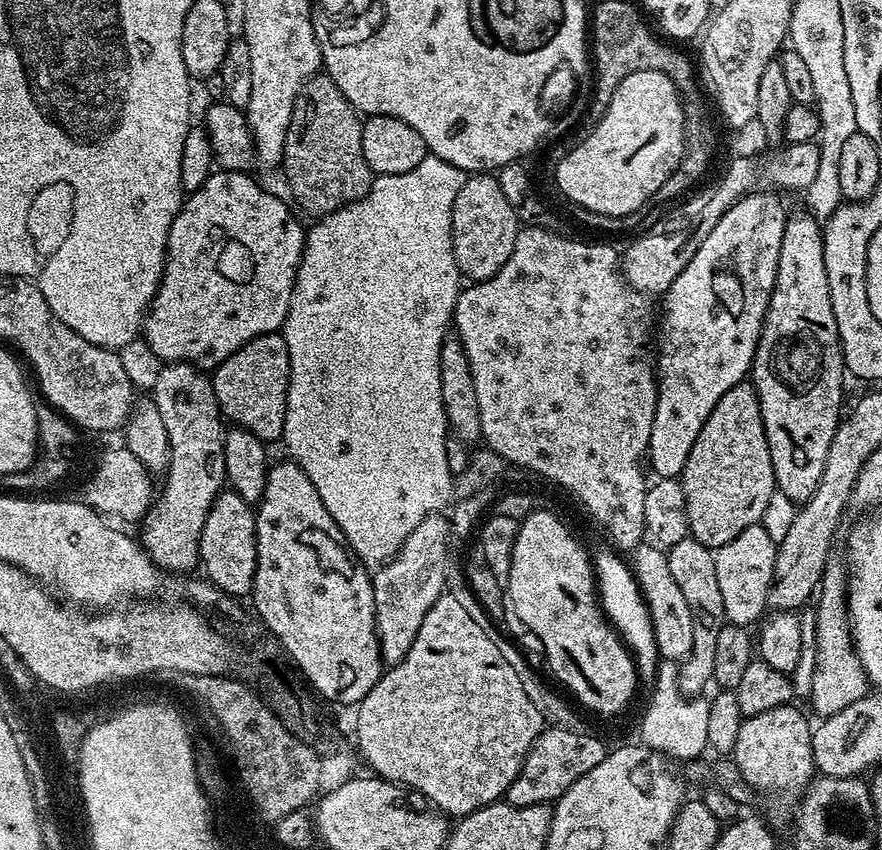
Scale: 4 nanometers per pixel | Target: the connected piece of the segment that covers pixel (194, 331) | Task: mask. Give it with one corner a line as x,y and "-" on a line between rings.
223,170
213,171
212,175
206,178
206,182
202,182
202,186
198,189
197,192
191,193
185,199
184,205
180,207
180,212
174,218
174,222
170,226
170,234
168,235
168,253
164,259
164,273
160,279
160,285
156,291
156,297
152,299
152,306
148,310
147,316
144,318
144,326
142,329
142,340
145,340
148,343
148,348
153,352
154,355
160,359
160,362
191,362
196,365
197,368
201,370
215,370
219,364
226,362
226,358
230,358
230,354
234,354
234,350
238,350
246,342
250,342
254,338
258,338
262,334
267,332
280,332
284,327
284,319
286,314
290,310
290,294
292,293
292,287
296,281
296,275
298,274
298,266
300,265
300,259
304,253
304,237
306,235
305,225
300,225
300,220
295,216
294,213
288,209
289,201
287,199
279,200
272,192
267,192
258,181
255,180
255,175
246,173
246,172
225,172

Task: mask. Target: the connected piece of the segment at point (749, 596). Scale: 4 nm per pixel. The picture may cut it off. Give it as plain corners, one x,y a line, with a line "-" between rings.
762,524
746,526
734,542
715,549
714,570
718,574
718,586
722,593
724,618
730,624
752,626
768,608
768,591
774,578
774,558
777,543
772,541

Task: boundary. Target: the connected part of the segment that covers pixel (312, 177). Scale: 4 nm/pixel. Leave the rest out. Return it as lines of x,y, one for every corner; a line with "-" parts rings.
326,74
311,76
304,81
302,90
294,102
294,114
290,114
290,126
286,130
282,173
292,187
291,199
301,204
312,218
329,216
347,204
353,204
370,190
374,174
362,154
362,116
344,97
342,90

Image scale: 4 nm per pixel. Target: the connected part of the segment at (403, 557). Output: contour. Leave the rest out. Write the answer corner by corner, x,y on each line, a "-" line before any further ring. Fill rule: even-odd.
430,514
426,518
422,518
422,522
418,522
418,526
414,526
414,530
406,538
406,542
396,551
395,556
383,565
372,576
372,585
374,586
374,610
376,611
376,633
378,634
378,642
380,643
380,657
383,658
385,665
391,666
402,662
402,658
406,658
406,654
410,654
410,646
414,642
414,638
418,638
418,629
422,626
422,618
426,618
426,610
430,610
430,606
434,606
434,602
438,602
440,596
445,595
443,566
445,551
445,525
442,514

